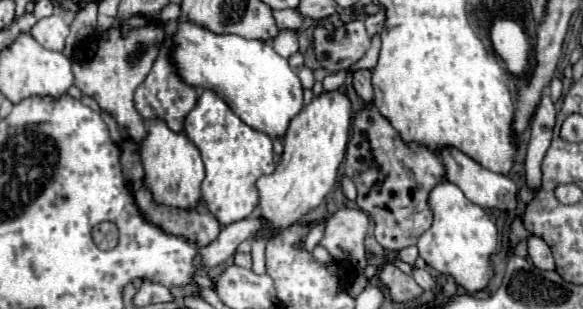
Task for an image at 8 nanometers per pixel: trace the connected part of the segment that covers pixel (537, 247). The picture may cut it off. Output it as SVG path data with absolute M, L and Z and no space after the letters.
M530 235L526 241L528 241L528 255L530 255L532 263L538 269L552 271L556 265L554 265L554 259L552 259L552 253L550 253L550 247L546 245L546 241L536 235Z

